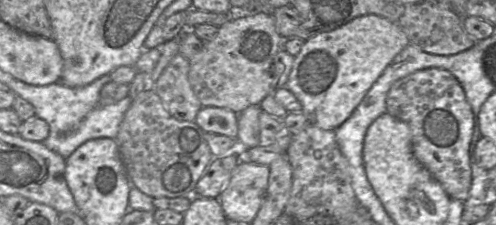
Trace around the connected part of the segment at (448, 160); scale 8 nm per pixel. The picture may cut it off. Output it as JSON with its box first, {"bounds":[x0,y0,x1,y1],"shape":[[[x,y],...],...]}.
{"bounds":[386,68,474,201],"shape":[[[440,68],[416,71],[391,86],[386,98],[386,111],[409,126],[412,152],[417,161],[441,184],[451,199],[466,201],[472,183],[470,144],[474,116],[456,77],[451,72]]]}

